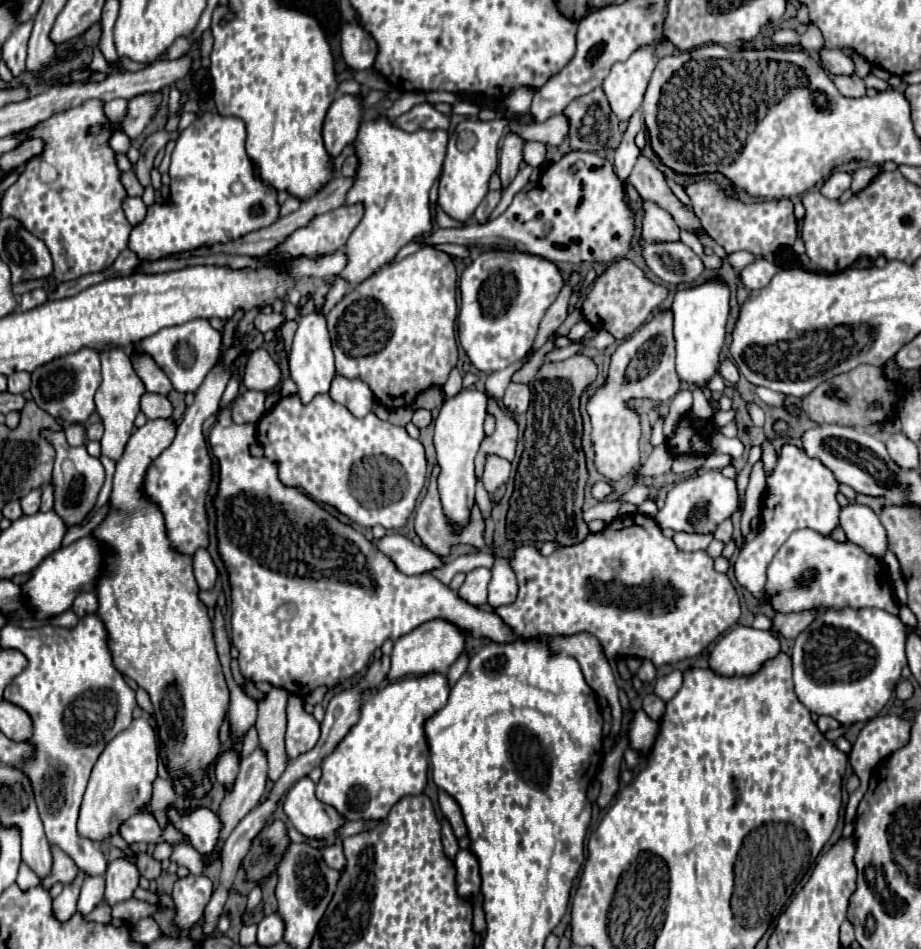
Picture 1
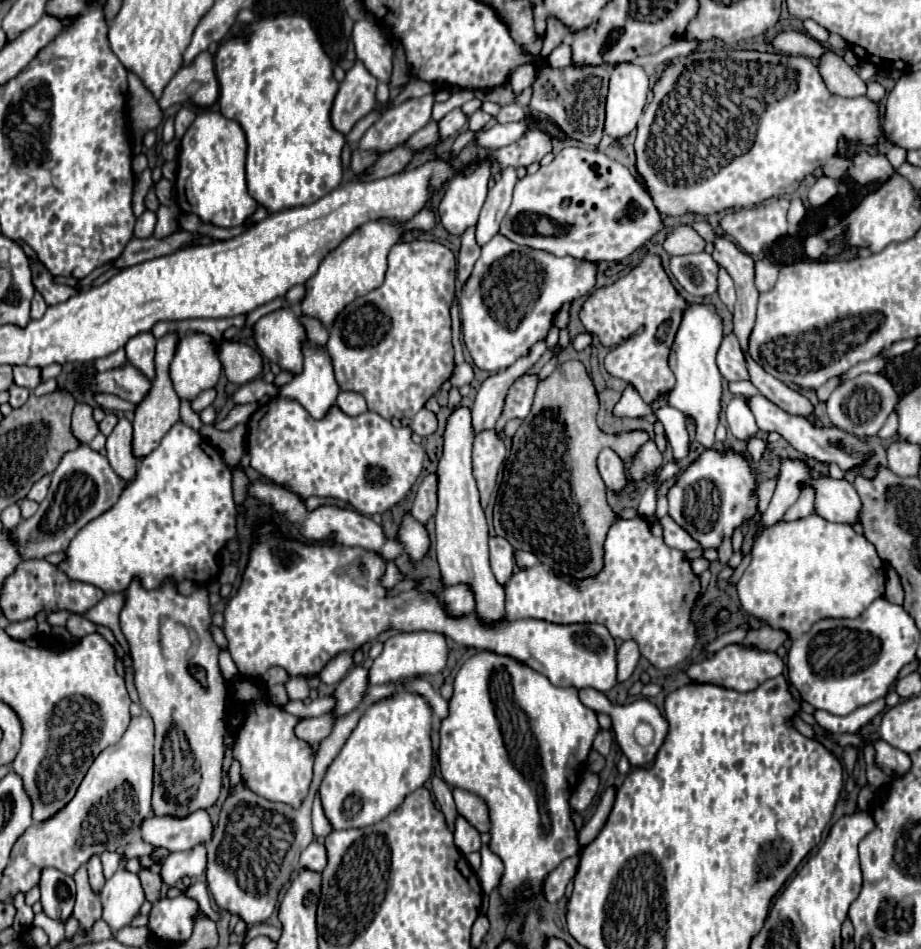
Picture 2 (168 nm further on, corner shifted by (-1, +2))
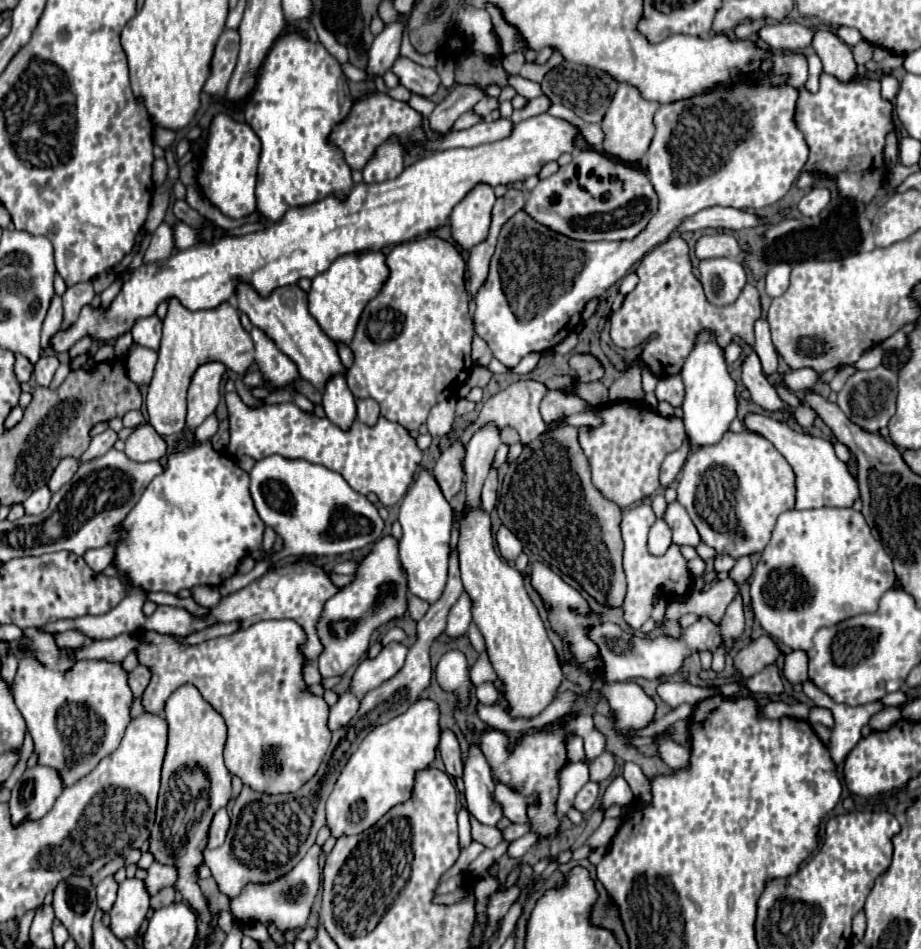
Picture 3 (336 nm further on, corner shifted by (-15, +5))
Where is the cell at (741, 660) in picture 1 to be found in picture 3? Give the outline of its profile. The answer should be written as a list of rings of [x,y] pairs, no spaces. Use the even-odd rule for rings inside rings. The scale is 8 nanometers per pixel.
[[[768,664],[764,670],[748,678],[746,682],[748,692],[752,694],[780,694],[782,692],[782,672],[776,664]]]

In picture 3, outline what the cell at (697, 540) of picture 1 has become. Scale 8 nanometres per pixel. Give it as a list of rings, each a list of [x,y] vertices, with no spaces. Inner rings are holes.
[[[678,502],[668,504],[668,510],[664,514],[664,522],[670,526],[672,530],[672,542],[678,546],[698,546],[702,544],[702,538],[694,526],[694,522],[690,520],[688,512],[684,510],[684,506],[680,506]]]

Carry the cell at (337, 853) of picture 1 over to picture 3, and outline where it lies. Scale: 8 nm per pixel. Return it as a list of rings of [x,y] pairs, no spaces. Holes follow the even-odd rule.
[[[318,844],[308,850],[308,854],[294,866],[292,874],[280,878],[280,882],[272,882],[272,886],[248,886],[240,898],[230,900],[232,906],[232,916],[240,920],[242,924],[246,922],[262,922],[268,924],[270,920],[280,928],[280,930],[300,930],[310,916],[310,908],[314,902],[314,894],[320,888],[320,854],[322,848]]]

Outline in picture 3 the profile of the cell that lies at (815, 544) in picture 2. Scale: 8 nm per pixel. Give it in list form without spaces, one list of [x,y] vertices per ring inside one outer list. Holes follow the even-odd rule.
[[[818,508],[818,510],[788,510],[778,516],[768,546],[754,568],[750,582],[750,600],[756,620],[762,628],[784,642],[792,650],[808,650],[820,628],[834,626],[856,614],[874,612],[884,592],[894,586],[896,574],[892,558],[872,536],[864,516],[854,508]]]

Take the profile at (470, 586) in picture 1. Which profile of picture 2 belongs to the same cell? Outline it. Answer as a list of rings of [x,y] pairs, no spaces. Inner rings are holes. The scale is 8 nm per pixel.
[[[466,585],[446,587],[442,593],[442,607],[450,617],[470,617],[474,613],[474,593]]]

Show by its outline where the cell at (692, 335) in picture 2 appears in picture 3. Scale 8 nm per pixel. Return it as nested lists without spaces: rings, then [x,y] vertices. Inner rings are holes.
[[[702,330],[696,334],[696,342],[692,352],[688,354],[684,368],[680,372],[686,398],[682,404],[684,412],[684,428],[692,446],[708,446],[716,444],[724,432],[728,432],[730,422],[736,418],[736,382],[728,374],[724,348],[718,344],[718,336],[712,330]]]

